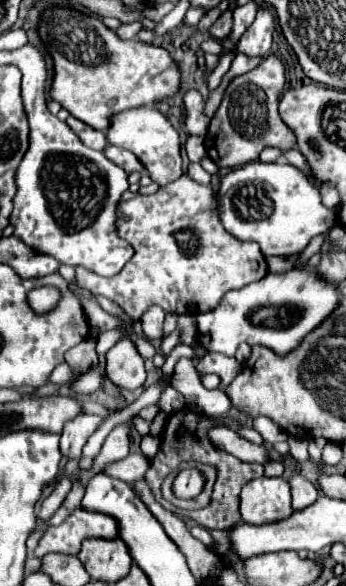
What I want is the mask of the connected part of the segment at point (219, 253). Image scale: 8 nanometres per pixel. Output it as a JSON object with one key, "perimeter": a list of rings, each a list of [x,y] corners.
{"perimeter":[[[186,174],[170,186],[162,186],[156,194],[136,196],[132,200],[120,200],[116,208],[116,230],[136,252],[124,270],[112,278],[98,276],[88,268],[76,266],[76,284],[90,290],[92,294],[106,296],[114,300],[130,318],[140,320],[144,310],[150,306],[160,306],[164,312],[188,314],[188,312],[210,312],[214,310],[222,296],[230,290],[238,290],[250,282],[260,280],[268,268],[266,260],[256,242],[240,242],[224,230],[216,214],[214,190],[210,186],[196,184]]]}

